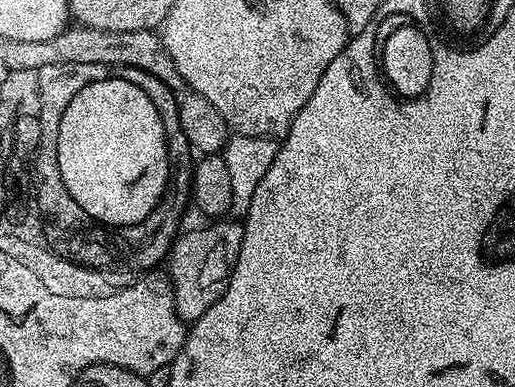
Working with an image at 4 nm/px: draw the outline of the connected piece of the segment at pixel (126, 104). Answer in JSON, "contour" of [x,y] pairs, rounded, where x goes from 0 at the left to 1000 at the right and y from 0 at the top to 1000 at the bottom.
{"contour":[[[227,191],[214,194],[210,207],[177,212],[175,220],[161,222],[161,233],[153,233],[153,243],[146,243],[146,253],[138,253],[138,264],[130,274],[130,284],[122,284],[122,305],[115,315],[111,416],[115,419],[115,450],[122,460],[122,481],[130,481],[138,512],[146,512],[146,522],[153,522],[153,532],[161,532],[161,543],[169,543],[169,553],[177,553],[177,563],[184,563],[194,579],[231,589],[278,574],[278,563],[285,563],[285,553],[293,553],[293,543],[301,543],[303,527],[313,519],[328,473],[324,377],[309,287],[301,284],[291,253],[270,222],[262,222],[254,212],[239,212]]]}

